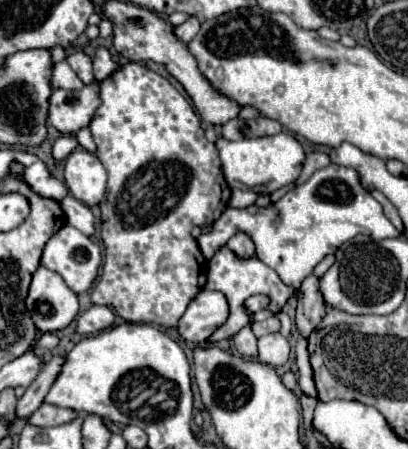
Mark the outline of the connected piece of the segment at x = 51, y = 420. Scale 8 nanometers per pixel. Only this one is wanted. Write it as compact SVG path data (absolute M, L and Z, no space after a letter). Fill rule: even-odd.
M44 402L30 418L28 424L32 426L60 426L70 422L76 416L76 412L68 410L68 408L60 408L60 406L52 406L48 402Z

